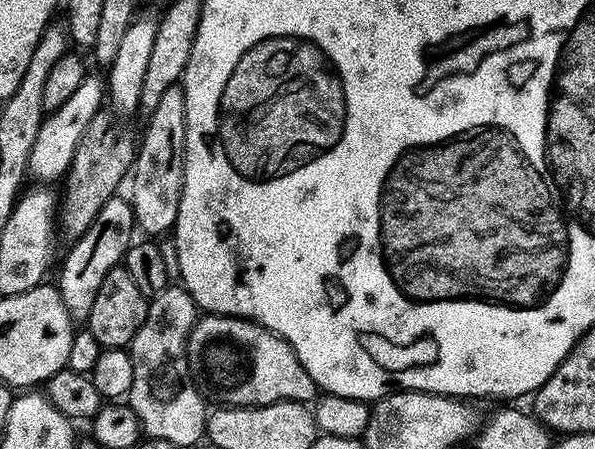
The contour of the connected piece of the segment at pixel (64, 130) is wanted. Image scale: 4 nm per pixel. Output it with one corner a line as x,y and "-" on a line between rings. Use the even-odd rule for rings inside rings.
87,77
83,79
80,89
72,93
64,105
53,113
47,114
40,125
40,131
36,133
36,141
32,145
30,154
29,174
39,179
39,184
46,185
49,179
61,180
70,168
72,153
76,153
76,145
80,137
84,137
84,131
88,129
88,123
94,115
99,114
104,107
104,83
100,78

